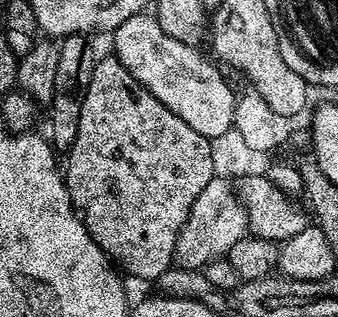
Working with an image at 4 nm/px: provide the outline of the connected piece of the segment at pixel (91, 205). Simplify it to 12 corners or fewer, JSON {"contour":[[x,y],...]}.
{"contour":[[114,54],[63,169],[72,209],[155,282],[212,143]]}

